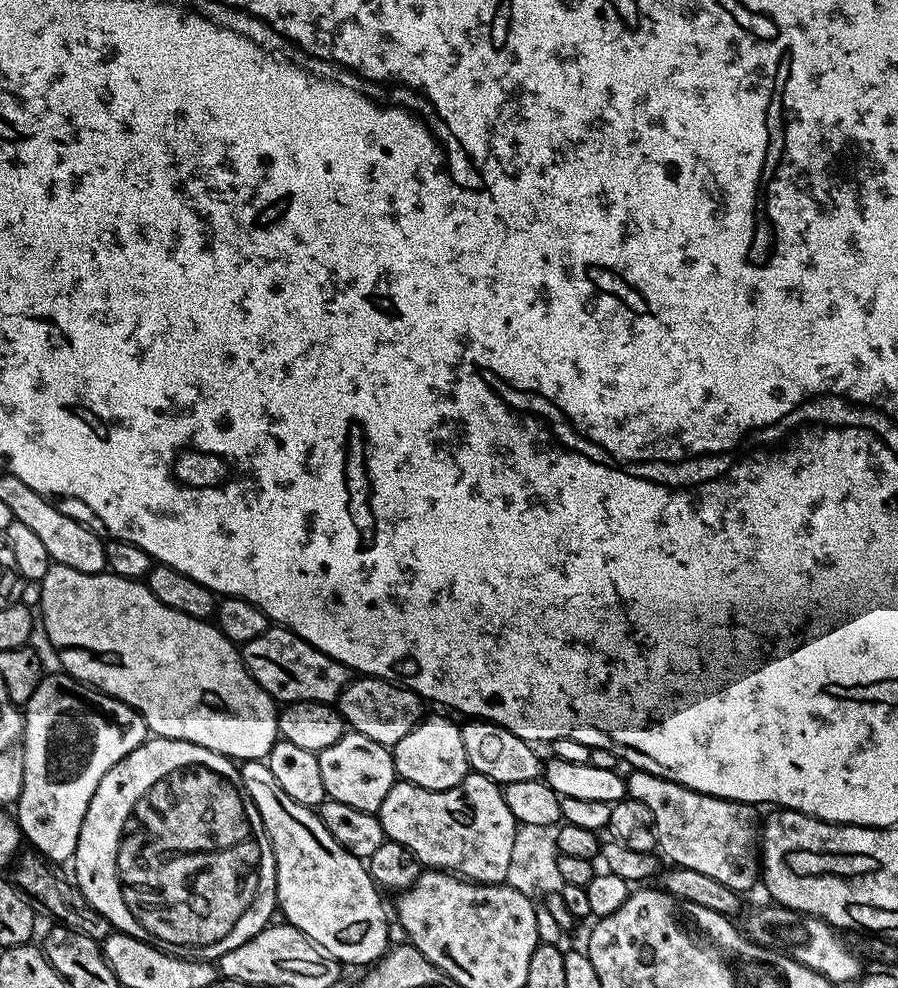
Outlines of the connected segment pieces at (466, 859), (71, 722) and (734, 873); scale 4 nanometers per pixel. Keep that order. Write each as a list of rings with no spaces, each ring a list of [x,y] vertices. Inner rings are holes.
[[[469,771],[468,776],[458,782],[458,786],[437,792],[400,780],[392,785],[390,794],[386,794],[386,802],[382,802],[378,815],[385,837],[406,846],[416,855],[421,865],[463,876],[477,884],[505,883],[517,823],[514,814],[510,814],[510,806],[506,806],[501,785],[490,778]]]
[[[45,675],[38,690],[34,690],[27,704],[23,705],[22,747],[26,774],[22,782],[22,794],[14,808],[14,816],[19,823],[23,839],[27,843],[29,840],[32,843],[29,845],[49,862],[71,861],[75,857],[80,827],[86,818],[90,798],[94,798],[94,790],[98,790],[98,782],[102,782],[102,778],[106,778],[109,770],[118,762],[122,762],[122,758],[126,758],[130,750],[143,744],[150,736],[142,714],[126,706],[126,702],[107,696],[91,684],[84,684],[72,676],[59,675]]]
[[[629,773],[627,795],[654,814],[656,843],[665,861],[672,860],[668,862],[677,868],[698,870],[698,874],[706,874],[741,894],[758,884],[762,876],[762,816],[756,813],[757,805],[695,792],[658,774]]]

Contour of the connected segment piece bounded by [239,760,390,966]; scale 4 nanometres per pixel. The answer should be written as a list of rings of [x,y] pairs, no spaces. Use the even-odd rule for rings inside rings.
[[[245,760],[239,769],[244,794],[252,799],[254,806],[258,806],[262,826],[272,843],[272,853],[276,859],[276,902],[278,908],[285,912],[287,923],[302,930],[302,934],[326,949],[341,965],[375,964],[390,947],[388,916],[380,901],[381,889],[372,881],[365,861],[338,846],[338,842],[334,842],[334,834],[330,834],[330,830],[326,830],[320,821],[319,811],[294,802],[294,798],[290,798],[290,794],[286,794],[286,790],[274,782],[274,774],[270,774],[264,760]]]

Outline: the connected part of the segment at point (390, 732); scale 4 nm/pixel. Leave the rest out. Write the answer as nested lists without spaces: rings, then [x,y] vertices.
[[[361,675],[349,679],[334,707],[351,731],[385,746],[402,742],[402,738],[406,738],[406,734],[410,734],[410,730],[414,730],[414,726],[426,716],[425,701],[417,692],[411,692],[403,684],[380,680],[376,676]]]

